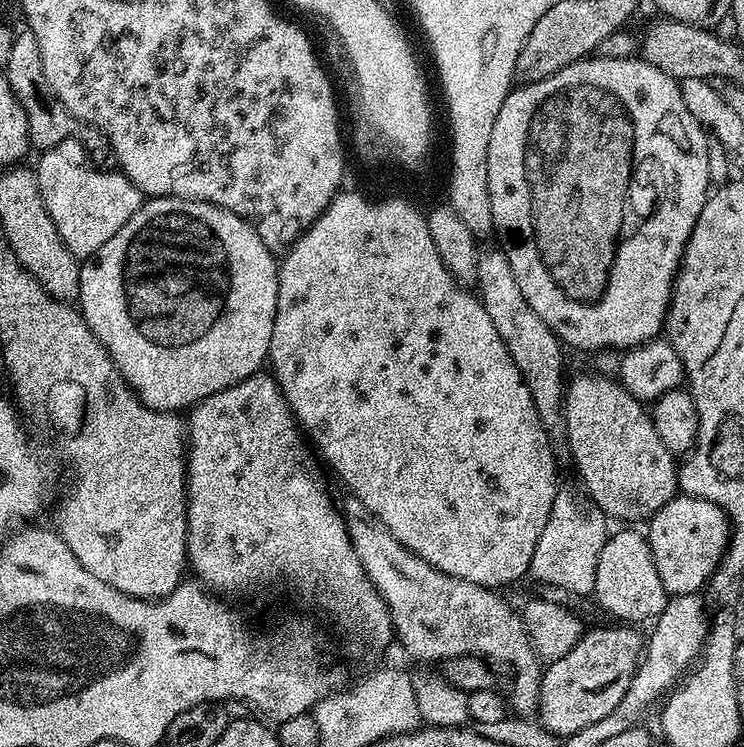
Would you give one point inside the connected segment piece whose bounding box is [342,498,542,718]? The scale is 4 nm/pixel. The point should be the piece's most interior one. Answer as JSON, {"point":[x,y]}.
{"point":[436,617]}

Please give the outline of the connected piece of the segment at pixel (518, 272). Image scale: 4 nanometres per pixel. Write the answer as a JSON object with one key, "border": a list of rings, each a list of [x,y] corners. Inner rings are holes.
{"border":[[[585,58],[575,60],[570,66],[558,70],[553,76],[542,78],[533,84],[520,84],[513,87],[507,98],[502,102],[502,110],[498,110],[498,118],[494,118],[494,130],[490,130],[490,150],[488,151],[488,189],[490,190],[490,206],[492,207],[492,223],[497,233],[504,235],[503,251],[508,254],[510,270],[514,270],[514,279],[518,281],[518,287],[522,289],[522,295],[526,302],[546,326],[569,349],[581,348],[584,352],[596,352],[599,348],[620,348],[627,350],[637,348],[639,344],[645,344],[648,340],[655,340],[661,335],[664,320],[668,317],[668,303],[672,301],[672,286],[676,282],[676,274],[680,271],[680,260],[684,257],[684,251],[688,245],[690,234],[698,222],[698,214],[702,214],[702,206],[708,201],[710,195],[710,181],[708,176],[708,143],[709,133],[696,121],[694,114],[686,110],[686,102],[682,102],[680,85],[667,76],[662,70],[650,66],[643,58],[629,58],[622,60],[603,60],[597,58]]]}

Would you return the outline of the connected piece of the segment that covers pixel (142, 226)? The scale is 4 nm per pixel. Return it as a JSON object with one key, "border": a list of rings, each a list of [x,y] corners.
{"border":[[[157,196],[145,199],[138,211],[128,219],[126,226],[122,226],[122,230],[118,230],[118,234],[114,234],[114,238],[110,238],[110,242],[102,246],[102,250],[98,250],[81,263],[78,307],[84,315],[86,326],[90,326],[98,342],[102,342],[114,366],[120,371],[125,382],[132,387],[138,399],[155,412],[179,413],[180,408],[191,409],[200,401],[210,398],[210,394],[218,394],[231,384],[237,384],[256,375],[265,367],[270,350],[270,338],[274,330],[279,277],[278,260],[272,249],[264,245],[252,225],[247,224],[238,214],[201,200],[179,200],[176,196]]]}

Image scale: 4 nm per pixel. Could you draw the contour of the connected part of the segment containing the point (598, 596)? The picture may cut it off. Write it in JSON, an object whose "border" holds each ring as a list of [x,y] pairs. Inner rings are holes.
{"border":[[[624,526],[621,532],[616,532],[608,541],[599,545],[596,588],[594,600],[597,600],[612,616],[617,616],[620,622],[636,622],[632,620],[655,621],[657,616],[669,602],[669,594],[662,586],[662,578],[658,578],[658,566],[654,566],[652,551],[648,545],[647,535],[643,531],[635,532],[635,527]]]}

